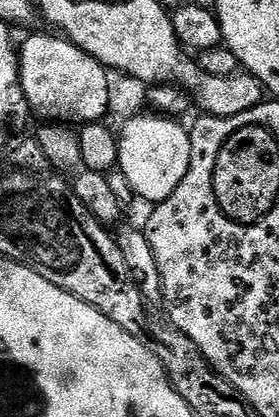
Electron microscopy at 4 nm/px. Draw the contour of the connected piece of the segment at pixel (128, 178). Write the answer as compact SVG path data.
M140 113L134 118L128 118L122 125L123 132L118 132L119 140L119 162L117 171L123 174L125 182L131 186L131 191L139 199L144 199L148 205L164 203L181 185L181 180L185 178L185 173L189 173L189 157L191 156L191 132L186 126L182 127L182 122L171 117L164 117L160 114Z

